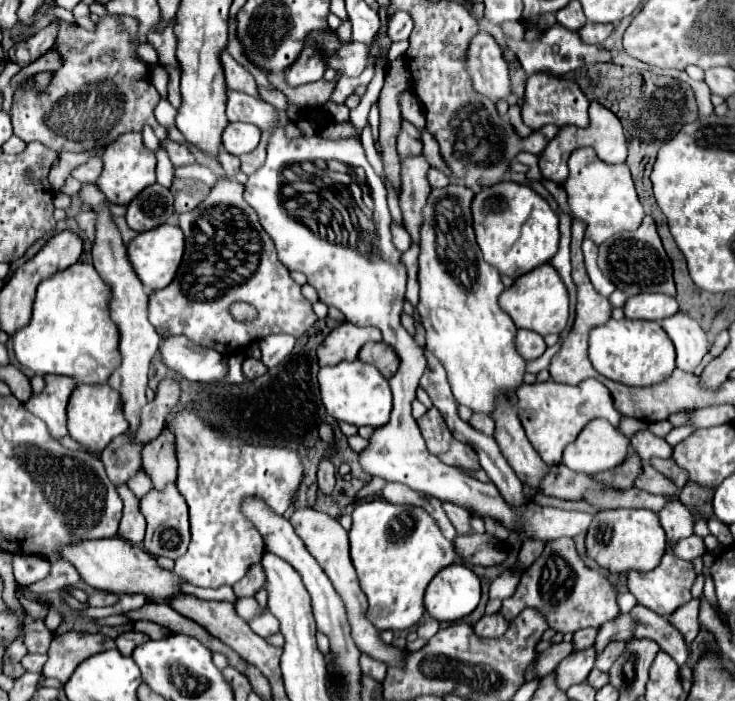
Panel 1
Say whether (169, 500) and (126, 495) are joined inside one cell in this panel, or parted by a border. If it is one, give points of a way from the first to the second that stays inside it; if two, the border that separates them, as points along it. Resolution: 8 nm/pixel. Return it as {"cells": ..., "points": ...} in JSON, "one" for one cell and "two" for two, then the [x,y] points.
{"cells":"two","points":[[140,499],[140,509],[146,518],[146,534],[141,545]]}

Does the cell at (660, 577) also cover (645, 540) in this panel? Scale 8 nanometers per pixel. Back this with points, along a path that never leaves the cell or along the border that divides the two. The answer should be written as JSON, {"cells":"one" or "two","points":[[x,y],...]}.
{"cells":"two","points":[[624,575],[634,569],[641,572],[654,570],[660,564],[665,552],[669,550]]}

